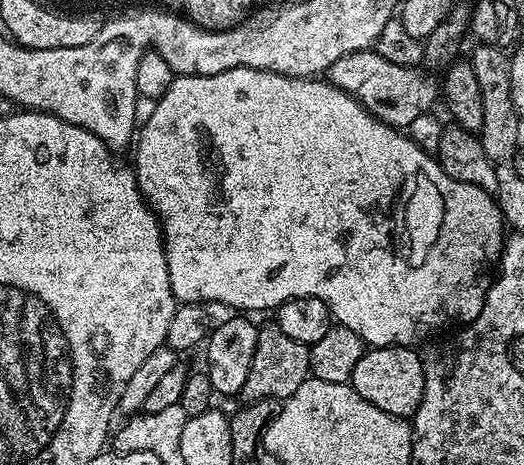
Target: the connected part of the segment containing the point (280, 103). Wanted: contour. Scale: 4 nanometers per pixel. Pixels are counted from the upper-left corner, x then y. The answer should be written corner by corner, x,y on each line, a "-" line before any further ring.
233,68
215,76
175,75
172,86
151,108
154,109
146,125
143,128
141,125
136,136
132,167
142,197
162,225
168,278
178,304
227,304
234,308
230,310
254,314
250,312
262,312
265,308
276,310
293,296
320,298
320,302
329,306
331,317
341,327
360,334
370,348
414,346
417,340
440,331
446,323
465,326
480,314
492,283
490,264
499,263
504,243
504,221
495,197
480,186
453,180
441,163
409,135
383,120
375,120
363,104
331,84
329,79
285,76
255,68

